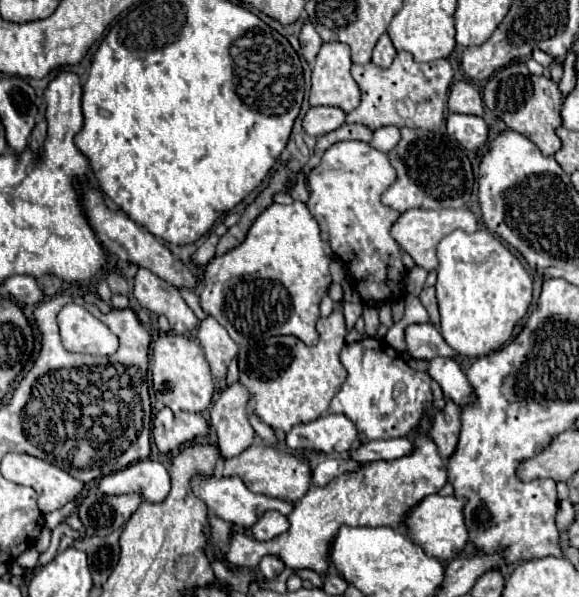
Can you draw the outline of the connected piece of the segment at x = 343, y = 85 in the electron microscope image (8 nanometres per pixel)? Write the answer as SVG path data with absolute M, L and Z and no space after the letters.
M324 43L312 69L310 105L332 105L350 113L360 105L358 83L350 75L350 47Z

